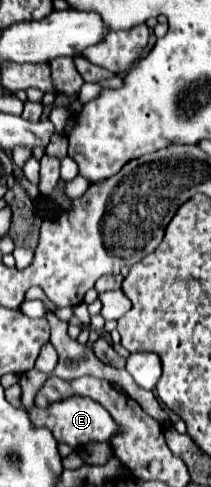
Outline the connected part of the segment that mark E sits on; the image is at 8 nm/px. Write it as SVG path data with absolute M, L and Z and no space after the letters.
M68 396L64 400L58 400L54 404L46 406L46 408L40 408L34 404L26 412L28 412L32 426L48 428L52 432L52 436L56 438L56 442L70 444L72 448L80 448L90 442L110 442L116 434L122 432L118 422L110 416L110 412L102 404L98 404L86 396Z

